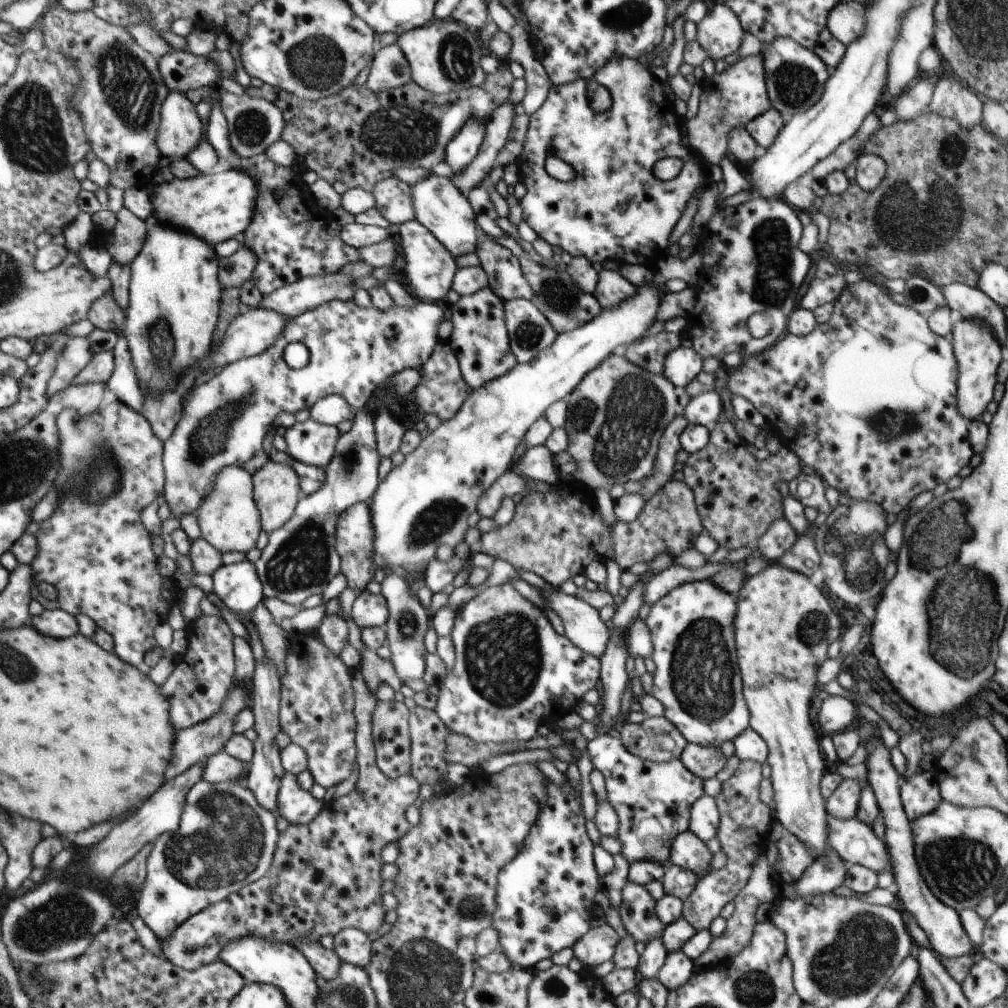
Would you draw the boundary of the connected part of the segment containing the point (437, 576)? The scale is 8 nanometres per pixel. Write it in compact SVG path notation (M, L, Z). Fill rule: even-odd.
M466 541L460 542L458 547L453 548L453 552L451 560L445 562L434 559L421 568L423 578L433 593L442 592L448 584L453 584L456 575L464 564L470 561L473 554Z

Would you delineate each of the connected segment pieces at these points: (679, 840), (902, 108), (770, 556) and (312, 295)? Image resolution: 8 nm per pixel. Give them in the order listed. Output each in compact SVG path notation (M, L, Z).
M689 830L682 832L672 841L670 863L691 870L697 877L706 876L711 870L713 858L705 842Z
M922 75L912 88L908 87L904 94L898 96L891 109L896 111L900 121L914 120L922 113L928 112L928 104L932 100L934 89L934 81Z
M785 518L776 520L759 538L759 551L766 561L768 559L768 562L776 563L781 556L784 556L784 553L794 546L796 539L794 527Z
M338 272L326 276L304 277L292 284L262 297L260 308L276 310L282 316L294 318L308 310L316 310L322 304L341 300L354 300L354 279Z

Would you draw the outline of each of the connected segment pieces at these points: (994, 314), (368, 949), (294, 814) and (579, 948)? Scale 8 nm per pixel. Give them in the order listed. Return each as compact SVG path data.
M952 283L942 286L942 294L948 305L958 317L984 320L990 328L996 342L1004 347L1007 335L1007 318L1000 308L987 294L978 287L970 288L962 283Z
M343 928L334 937L334 951L342 960L365 971L372 958L372 939L357 928Z
M290 774L282 776L276 802L278 816L297 825L310 824L326 804L314 798L309 791L302 790L296 777Z
M606 922L589 929L574 946L571 946L572 952L583 964L596 967L613 958L620 939L616 930Z

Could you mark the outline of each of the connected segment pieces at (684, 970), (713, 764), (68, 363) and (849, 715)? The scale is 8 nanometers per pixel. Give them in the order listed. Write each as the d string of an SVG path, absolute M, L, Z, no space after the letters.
M684 951L670 952L667 954L664 966L659 970L658 980L668 990L676 990L684 986L695 973L693 960L690 960Z
M687 743L680 759L688 770L702 780L714 778L724 768L727 761L721 749L696 743Z
M72 337L72 340L68 340L62 350L62 356L56 362L52 380L48 382L48 397L68 388L74 377L86 368L94 353L95 349L90 348L87 337Z
M831 695L824 699L818 712L819 733L822 735L835 735L846 730L856 720L856 706L850 700L839 695Z

